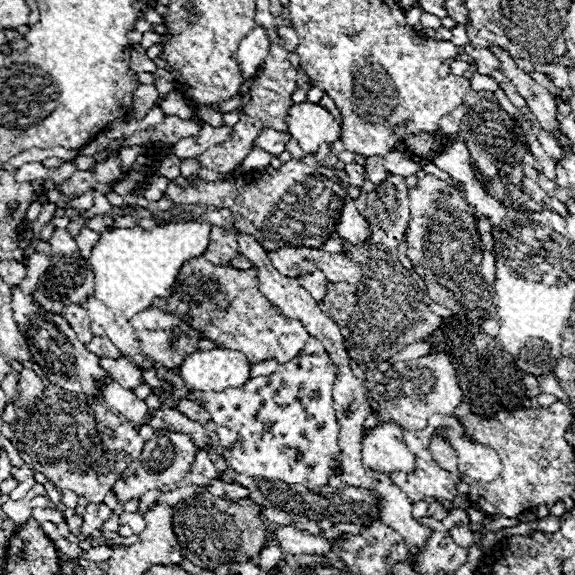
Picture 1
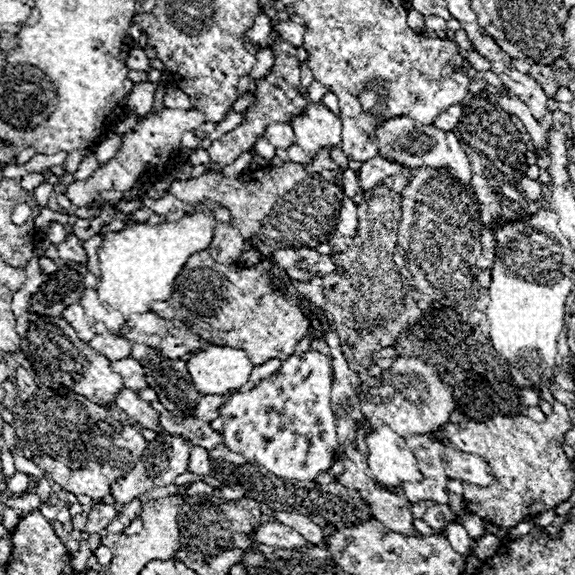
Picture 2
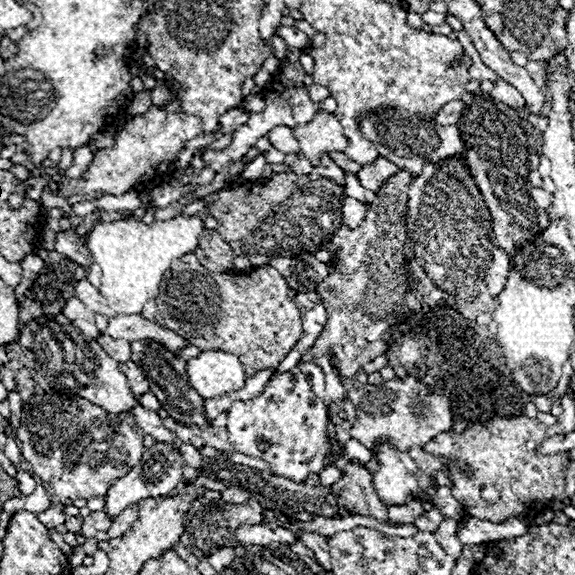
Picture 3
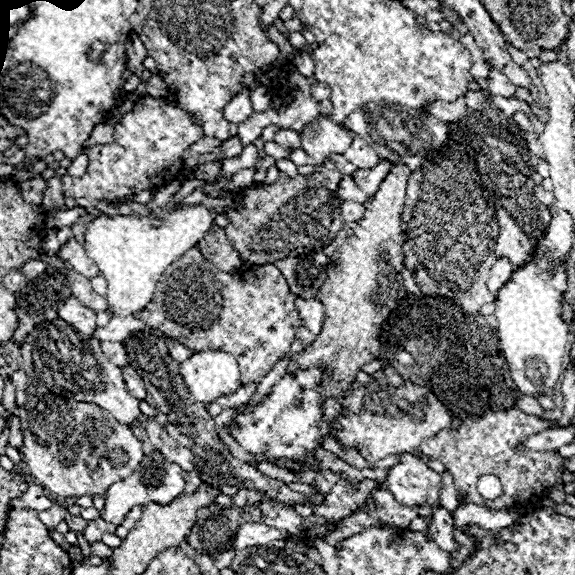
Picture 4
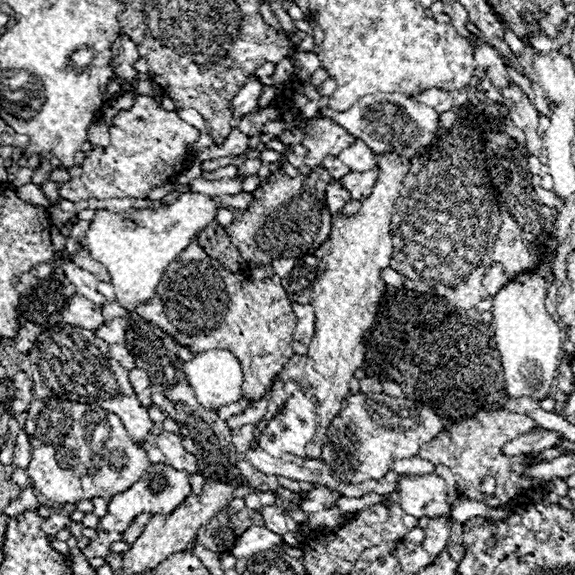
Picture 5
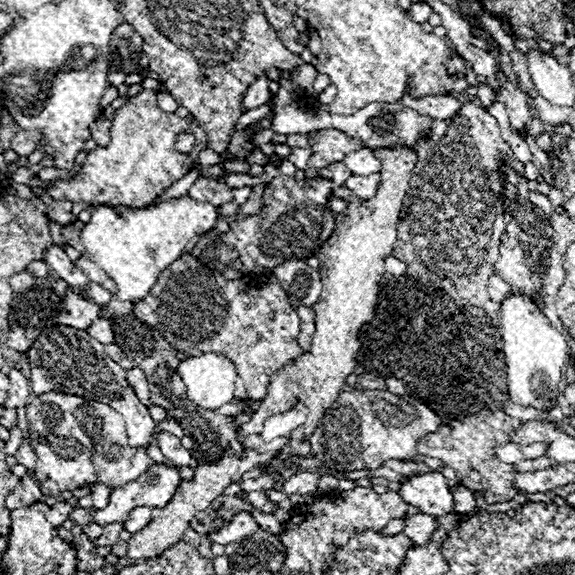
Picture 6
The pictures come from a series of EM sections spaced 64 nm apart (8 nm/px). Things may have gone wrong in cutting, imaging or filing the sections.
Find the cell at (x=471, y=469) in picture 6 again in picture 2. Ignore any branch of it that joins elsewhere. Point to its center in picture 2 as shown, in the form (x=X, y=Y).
(x=534, y=474)

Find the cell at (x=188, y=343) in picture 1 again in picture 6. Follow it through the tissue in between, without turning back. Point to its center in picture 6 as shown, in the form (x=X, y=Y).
(x=103, y=330)

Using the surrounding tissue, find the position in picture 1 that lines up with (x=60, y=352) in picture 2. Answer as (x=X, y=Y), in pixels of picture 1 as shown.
(x=62, y=354)

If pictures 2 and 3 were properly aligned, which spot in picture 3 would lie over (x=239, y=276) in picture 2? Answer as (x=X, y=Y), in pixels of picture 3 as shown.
(x=230, y=282)

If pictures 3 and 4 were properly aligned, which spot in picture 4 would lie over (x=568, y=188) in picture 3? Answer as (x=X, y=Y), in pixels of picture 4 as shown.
(x=569, y=184)

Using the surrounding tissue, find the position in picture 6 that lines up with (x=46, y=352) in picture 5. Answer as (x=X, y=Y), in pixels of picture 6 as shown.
(x=42, y=350)

